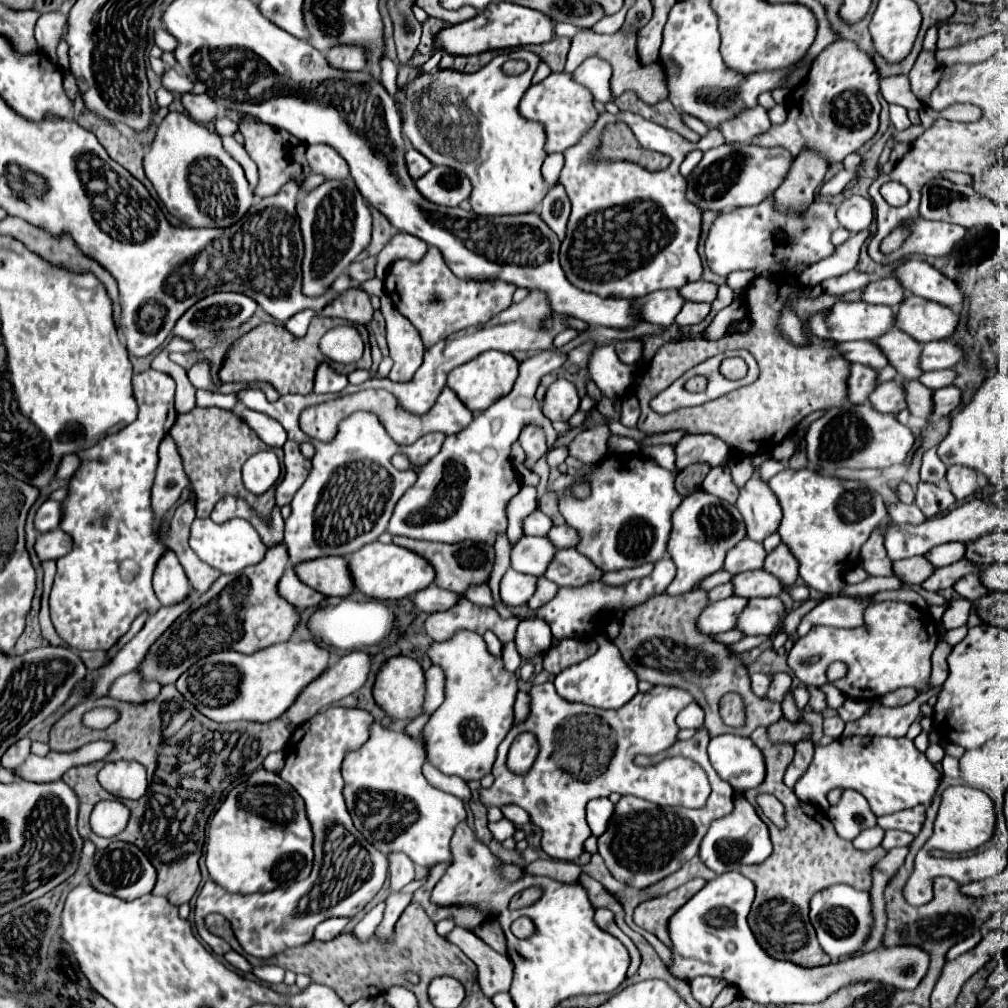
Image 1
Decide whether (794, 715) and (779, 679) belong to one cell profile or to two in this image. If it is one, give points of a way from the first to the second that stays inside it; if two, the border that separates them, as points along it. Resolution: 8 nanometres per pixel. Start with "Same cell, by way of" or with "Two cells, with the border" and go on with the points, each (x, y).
Two cells, with the border (780, 704), (784, 701), (786, 693), (788, 693), (788, 691), (791, 689)

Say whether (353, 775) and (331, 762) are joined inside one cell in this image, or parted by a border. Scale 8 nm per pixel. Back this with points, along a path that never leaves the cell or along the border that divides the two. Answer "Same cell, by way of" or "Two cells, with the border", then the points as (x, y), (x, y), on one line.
Two cells, with the border (369, 739), (360, 750), (350, 751), (346, 755), (341, 770), (345, 783), (343, 788), (345, 804), (348, 808), (348, 813), (351, 815)

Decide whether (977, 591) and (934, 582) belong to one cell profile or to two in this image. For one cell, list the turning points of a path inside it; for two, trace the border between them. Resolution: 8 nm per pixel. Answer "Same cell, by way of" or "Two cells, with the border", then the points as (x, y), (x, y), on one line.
Two cells, with the border (952, 587), (952, 585), (956, 583), (958, 579), (961, 579), (961, 576), (964, 576), (969, 572), (978, 574)

